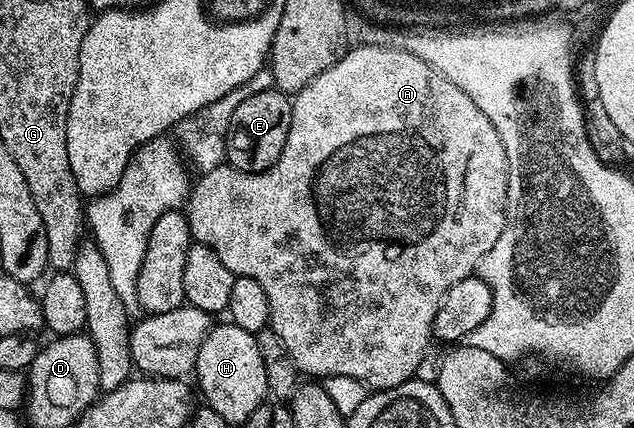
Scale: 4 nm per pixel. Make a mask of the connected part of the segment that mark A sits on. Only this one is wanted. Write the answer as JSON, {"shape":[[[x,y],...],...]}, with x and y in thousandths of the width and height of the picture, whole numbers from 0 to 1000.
{"shape":[[[623,105],[585,107],[557,107],[533,145],[521,152],[521,161],[502,171],[502,180],[495,180],[495,189],[489,189],[489,199],[483,199],[475,213],[467,215],[461,231],[457,311],[451,311],[451,339],[445,348],[438,376],[432,376],[432,386],[426,386],[426,395],[377,400],[368,390],[349,386],[320,402],[314,411],[315,421],[311,428],[308,421],[301,430],[293,467],[293,500],[297,533],[308,565],[338,582],[338,591],[344,591],[350,619],[356,619],[356,629],[363,629],[366,643],[394,647],[401,657],[407,657],[407,666],[413,666],[413,675],[420,675],[420,703],[426,703],[426,769],[432,778],[438,778],[445,806],[451,806],[451,825],[457,825],[457,834],[465,843],[468,867],[486,881],[516,881],[519,876],[558,881],[574,888],[582,907],[604,909],[634,900],[642,886],[651,883],[661,869],[662,853],[670,846],[674,832],[669,827],[675,820],[675,792],[683,790],[681,752],[703,694],[703,685],[711,671],[722,666],[722,657],[740,652],[743,643],[752,640],[760,600],[767,600],[767,591],[773,591],[773,582],[779,582],[779,563],[785,563],[785,554],[792,554],[792,535],[798,526],[798,488],[801,486],[801,379],[798,376],[798,348],[792,348],[792,325],[785,320],[785,306],[779,301],[779,292],[773,292],[773,273],[767,273],[767,264],[760,264],[760,255],[754,255],[754,245],[748,245],[748,236],[741,236],[741,227],[735,227],[735,217],[729,217],[729,208],[722,208],[722,199],[716,199],[716,189],[697,180],[697,171],[691,171],[683,157],[672,152],[672,143],[653,133],[653,124],[640,124],[632,110]]]}

